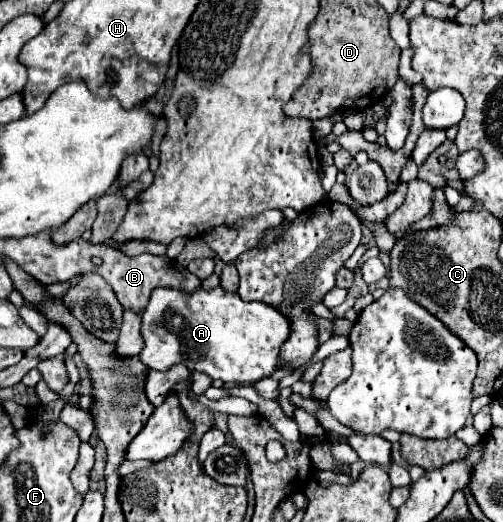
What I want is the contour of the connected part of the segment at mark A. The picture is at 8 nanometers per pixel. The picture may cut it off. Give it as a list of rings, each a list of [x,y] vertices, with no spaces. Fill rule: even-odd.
[[[221,286],[209,292],[199,288],[191,296],[183,296],[175,288],[155,288],[141,318],[141,336],[145,348],[141,350],[139,358],[145,362],[145,366],[169,370],[173,364],[185,364],[191,372],[205,372],[213,380],[223,380],[225,384],[255,384],[261,378],[273,376],[281,364],[281,346],[291,336],[291,320],[279,310],[263,302],[245,302],[237,292],[227,292]]]

